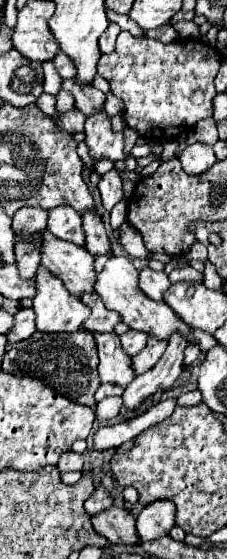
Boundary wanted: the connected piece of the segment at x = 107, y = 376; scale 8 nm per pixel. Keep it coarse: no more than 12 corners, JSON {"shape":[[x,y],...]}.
{"shape":[[115,332],[95,334],[99,378],[125,388],[137,374]]}

